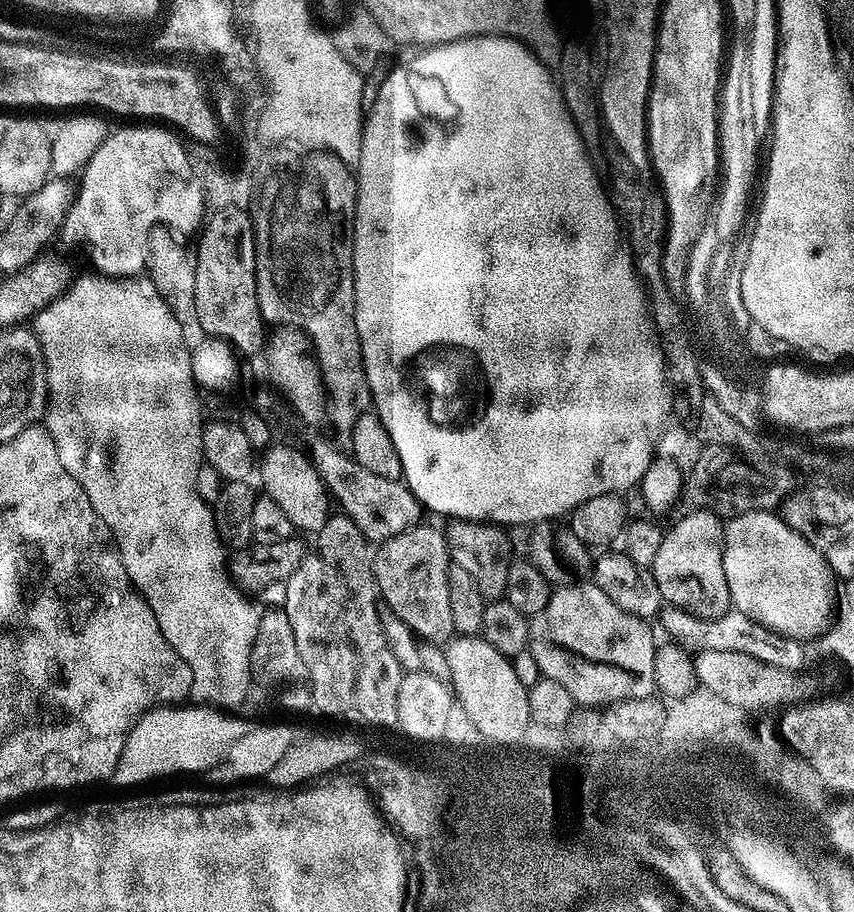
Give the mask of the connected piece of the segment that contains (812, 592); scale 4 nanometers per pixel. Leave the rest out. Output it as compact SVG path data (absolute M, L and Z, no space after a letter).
M757 510L731 517L724 524L724 569L726 586L730 586L732 608L749 616L771 632L789 636L801 642L823 637L828 631L838 607L838 584L828 563L779 515Z

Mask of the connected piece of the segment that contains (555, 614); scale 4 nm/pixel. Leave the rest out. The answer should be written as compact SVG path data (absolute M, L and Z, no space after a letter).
M581 582L579 584L566 584L557 587L552 593L550 602L546 602L546 610L542 610L537 616L531 617L530 631L528 633L527 651L534 654L534 662L538 662L538 670L541 677L546 680L558 682L565 688L572 701L580 706L607 706L614 702L622 702L622 698L646 698L656 692L656 683L654 682L654 654L658 647L658 640L652 637L653 625L647 620L641 620L639 616L630 614L626 610L618 610L606 594L596 584L591 582Z

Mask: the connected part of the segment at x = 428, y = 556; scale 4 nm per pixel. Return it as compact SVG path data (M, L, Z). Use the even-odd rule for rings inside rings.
M427 522L415 524L407 528L402 534L383 541L375 549L372 557L372 573L376 575L376 590L379 599L395 614L406 622L411 632L416 633L421 641L433 640L434 643L443 645L453 639L454 618L450 614L450 582L448 581L448 566L450 553L448 538L443 531L431 528Z

